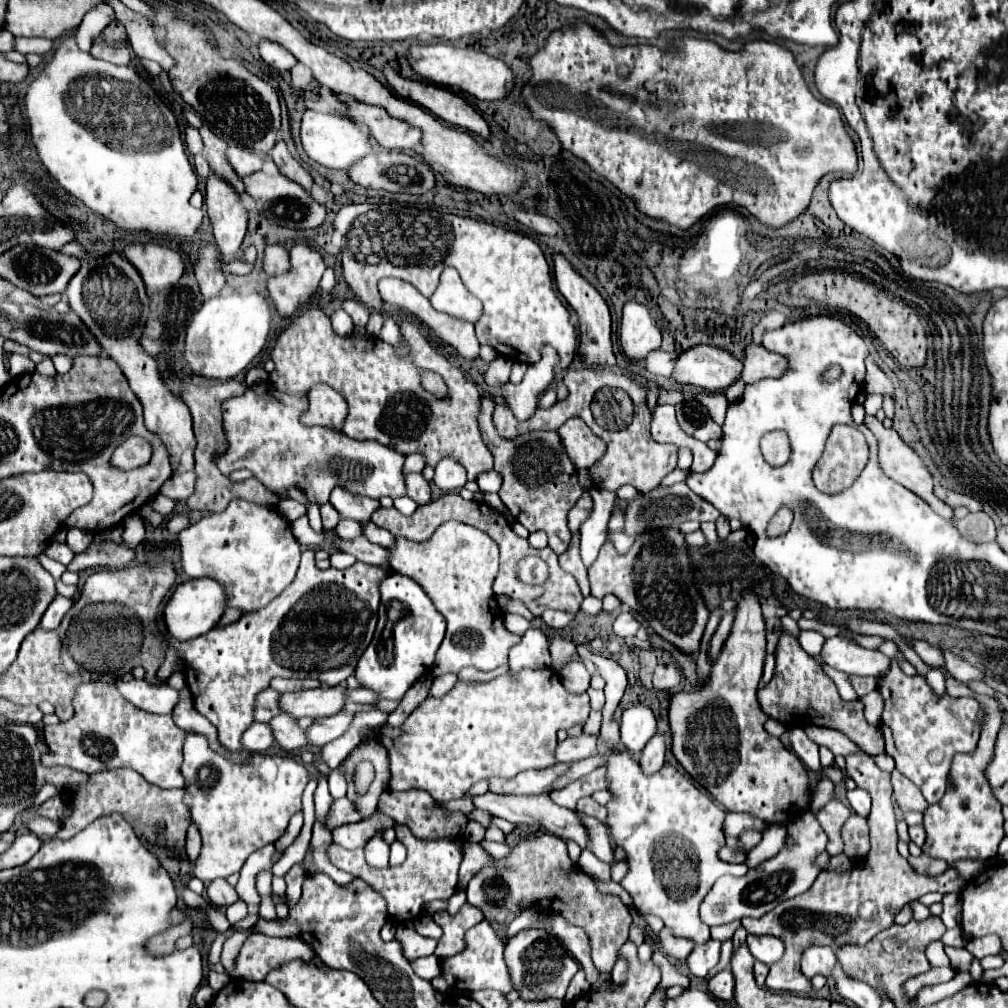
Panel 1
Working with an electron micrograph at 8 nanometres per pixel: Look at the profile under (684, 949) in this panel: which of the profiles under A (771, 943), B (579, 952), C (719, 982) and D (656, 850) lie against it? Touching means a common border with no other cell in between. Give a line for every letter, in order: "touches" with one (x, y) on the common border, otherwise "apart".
A: apart
B: apart
C: apart
D: touches (679, 937)

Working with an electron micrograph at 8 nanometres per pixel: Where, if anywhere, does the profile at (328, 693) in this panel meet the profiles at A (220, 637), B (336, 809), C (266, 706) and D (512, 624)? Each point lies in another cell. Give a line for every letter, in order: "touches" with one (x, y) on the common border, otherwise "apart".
A: touches (332, 685)
B: apart
C: touches (277, 704)
D: apart

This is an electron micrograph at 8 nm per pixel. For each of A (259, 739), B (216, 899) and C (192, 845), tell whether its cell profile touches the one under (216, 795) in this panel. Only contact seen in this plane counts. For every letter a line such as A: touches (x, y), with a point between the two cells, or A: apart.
A: touches (259, 752)
B: touches (215, 878)
C: touches (200, 841)

